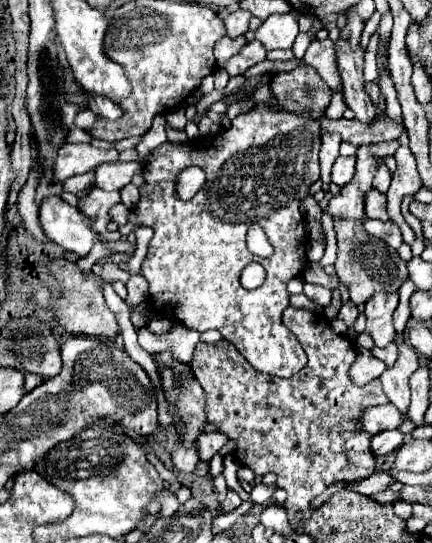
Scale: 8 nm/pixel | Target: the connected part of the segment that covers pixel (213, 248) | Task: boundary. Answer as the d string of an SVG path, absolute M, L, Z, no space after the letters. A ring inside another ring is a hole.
M300 64L290 72L274 74L270 80L270 90L276 98L276 106L280 106L280 112L268 110L268 106L256 106L256 110L236 116L230 128L226 128L222 134L204 140L196 138L184 144L166 142L160 148L154 148L142 174L144 184L140 186L140 202L130 212L128 222L154 230L154 238L148 244L148 254L140 266L140 276L144 276L148 282L148 304L156 312L166 312L196 332L218 330L258 372L290 378L306 366L306 354L296 336L282 324L282 312L288 306L290 296L286 284L292 278L302 276L306 270L308 234L300 214L300 204L308 196L310 184L320 178L320 122L316 122L316 118L326 112L332 90L308 64ZM186 166L202 168L206 172L206 184L192 200L182 202L174 192L174 180L176 174ZM252 224L264 228L274 248L270 258L258 258L246 248L246 232ZM250 262L258 262L266 268L266 280L256 290L244 290L240 284L240 272Z

